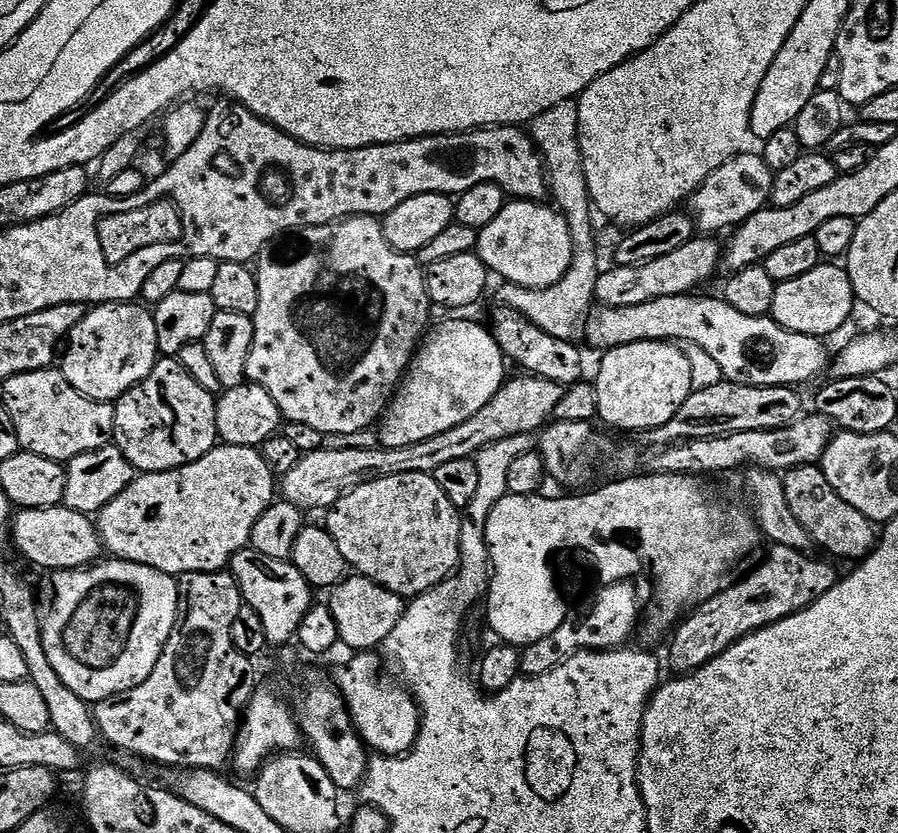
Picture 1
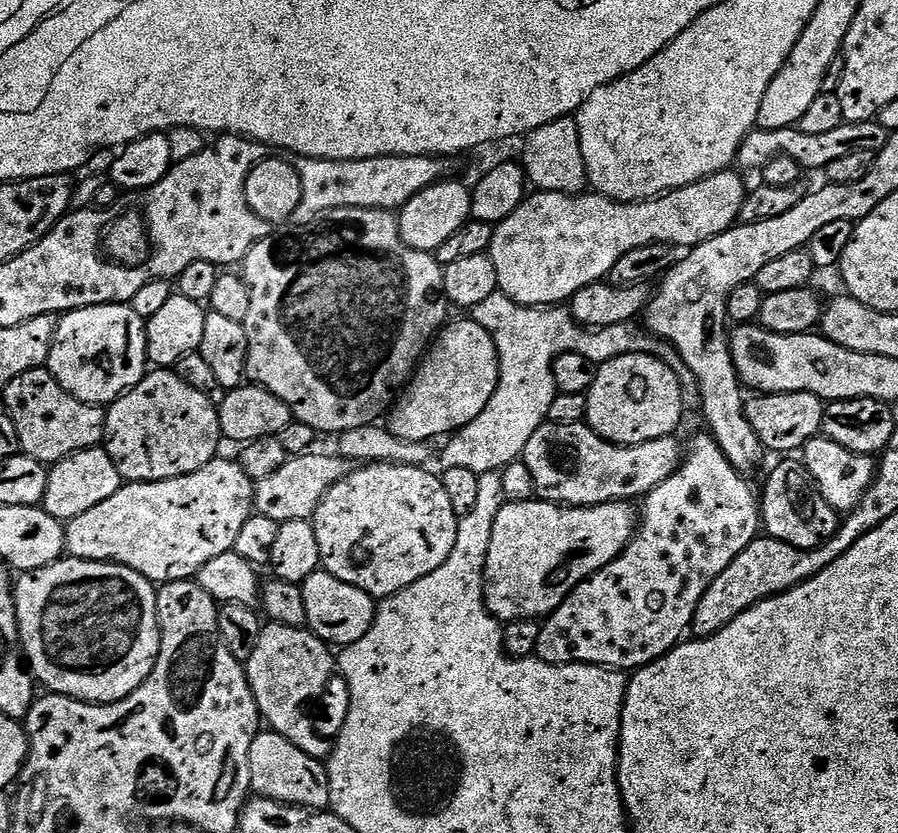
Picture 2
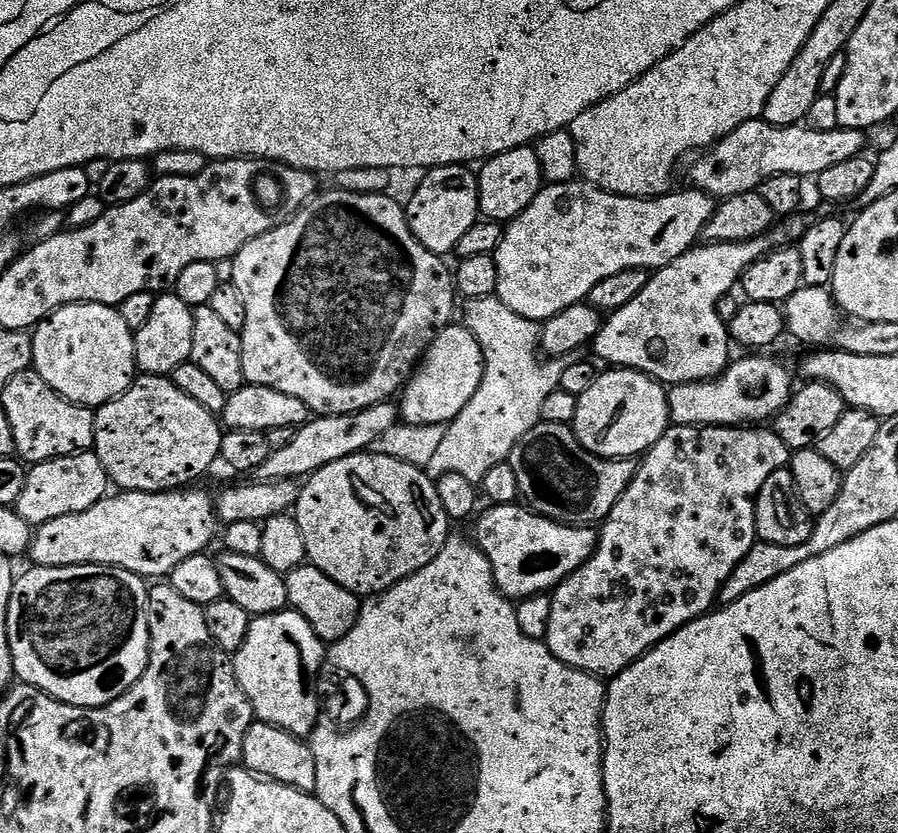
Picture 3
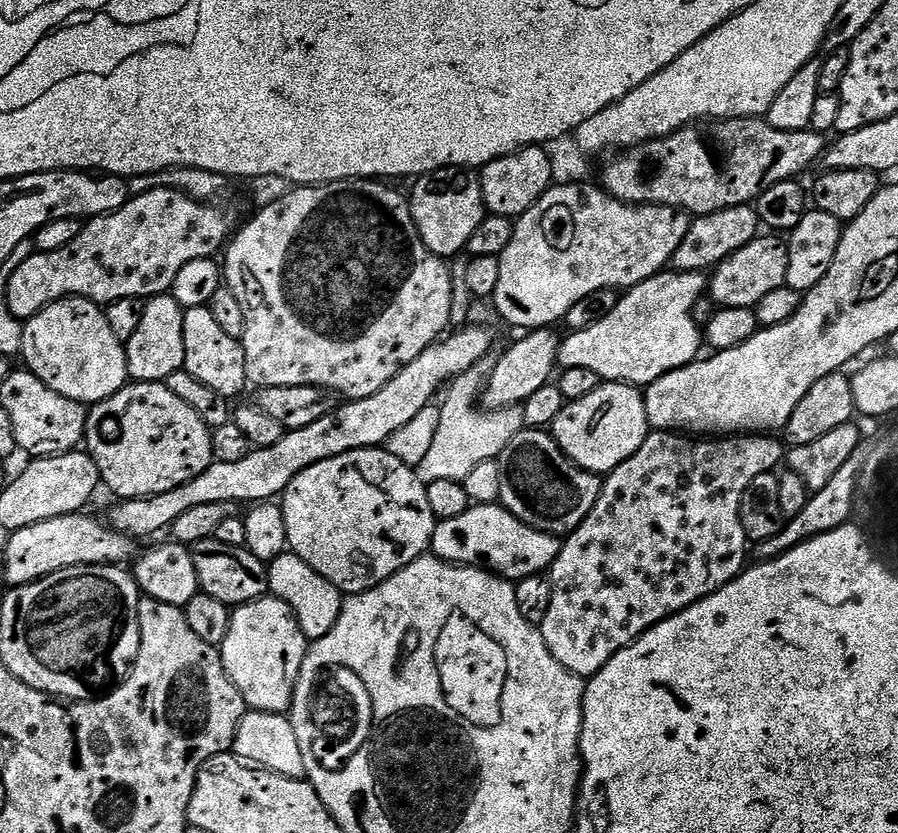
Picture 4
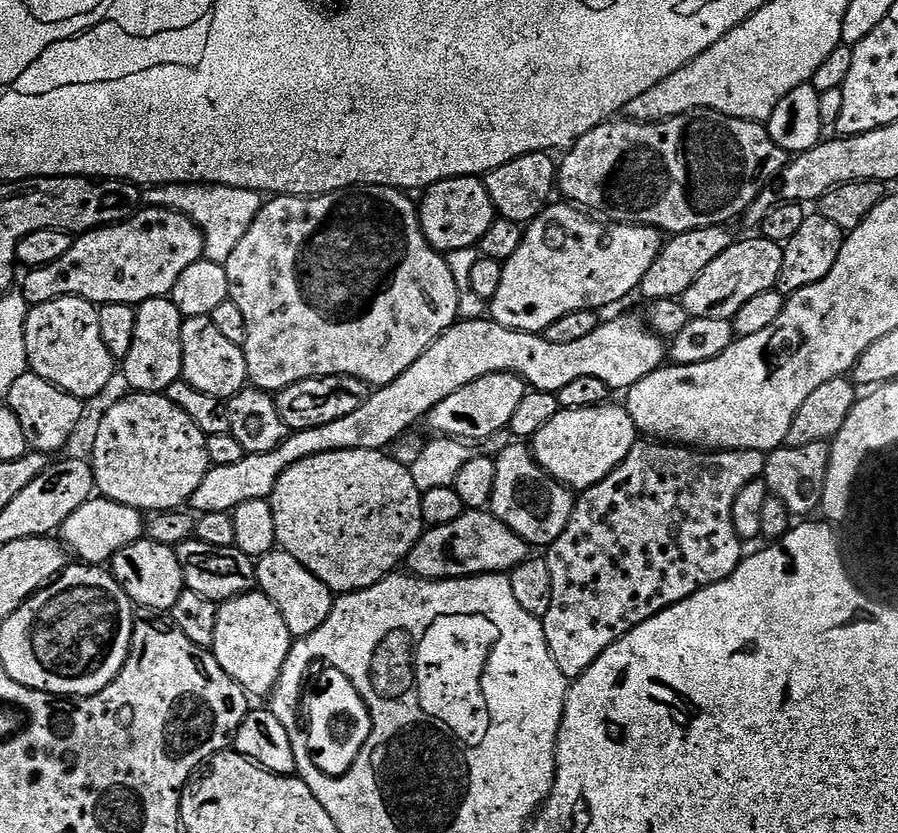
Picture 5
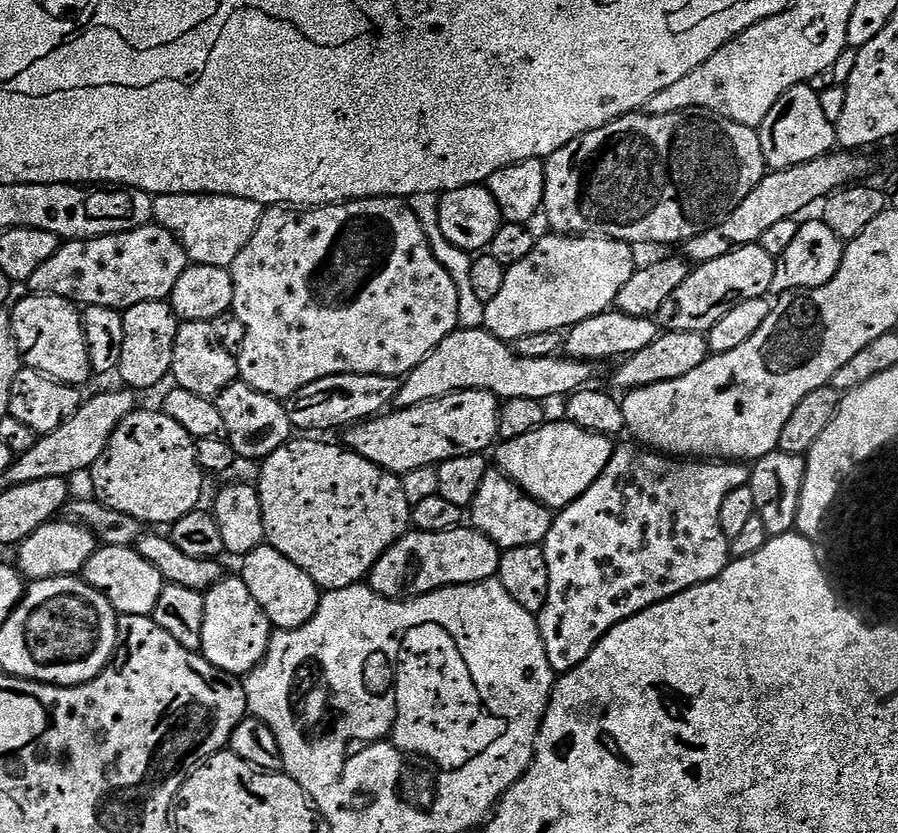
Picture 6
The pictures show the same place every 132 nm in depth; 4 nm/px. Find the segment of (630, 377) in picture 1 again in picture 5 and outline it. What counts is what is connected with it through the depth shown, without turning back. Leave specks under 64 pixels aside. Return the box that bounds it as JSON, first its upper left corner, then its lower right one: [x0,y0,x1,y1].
[530,402,638,490]

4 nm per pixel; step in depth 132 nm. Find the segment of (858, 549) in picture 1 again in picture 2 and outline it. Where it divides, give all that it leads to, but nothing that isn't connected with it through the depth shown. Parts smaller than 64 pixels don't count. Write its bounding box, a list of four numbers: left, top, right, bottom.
[759,458,841,548]

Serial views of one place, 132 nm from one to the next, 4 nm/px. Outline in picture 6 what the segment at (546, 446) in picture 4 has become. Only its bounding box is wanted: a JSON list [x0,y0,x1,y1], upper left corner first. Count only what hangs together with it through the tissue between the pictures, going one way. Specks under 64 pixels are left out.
[470,466,553,550]

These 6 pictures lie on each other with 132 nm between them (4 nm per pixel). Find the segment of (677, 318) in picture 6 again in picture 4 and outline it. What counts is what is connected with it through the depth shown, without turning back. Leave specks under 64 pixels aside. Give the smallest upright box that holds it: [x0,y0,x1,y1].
[710,234,787,309]

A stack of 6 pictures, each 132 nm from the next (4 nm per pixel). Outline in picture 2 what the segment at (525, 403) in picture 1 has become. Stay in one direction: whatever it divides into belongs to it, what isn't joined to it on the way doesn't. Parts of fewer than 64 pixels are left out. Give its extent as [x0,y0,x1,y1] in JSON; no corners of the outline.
[252,450,350,524]

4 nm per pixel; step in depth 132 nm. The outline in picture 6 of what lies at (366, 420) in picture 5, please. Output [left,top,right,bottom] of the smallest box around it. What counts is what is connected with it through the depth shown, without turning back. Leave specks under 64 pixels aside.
[394,327,592,409]

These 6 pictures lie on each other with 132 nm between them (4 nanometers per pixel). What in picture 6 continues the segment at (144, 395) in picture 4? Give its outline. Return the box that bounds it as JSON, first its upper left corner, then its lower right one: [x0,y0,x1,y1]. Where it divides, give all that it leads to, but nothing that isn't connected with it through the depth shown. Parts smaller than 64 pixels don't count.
[90,407,206,526]

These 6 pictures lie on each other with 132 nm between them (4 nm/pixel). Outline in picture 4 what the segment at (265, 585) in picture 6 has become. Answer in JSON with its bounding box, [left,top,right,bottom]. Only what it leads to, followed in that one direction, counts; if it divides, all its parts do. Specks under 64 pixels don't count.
[268,550,345,642]

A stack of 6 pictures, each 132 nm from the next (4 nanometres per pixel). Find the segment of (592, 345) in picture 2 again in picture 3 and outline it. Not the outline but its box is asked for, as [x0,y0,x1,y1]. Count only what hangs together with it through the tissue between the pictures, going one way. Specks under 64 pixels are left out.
[426,296,569,485]

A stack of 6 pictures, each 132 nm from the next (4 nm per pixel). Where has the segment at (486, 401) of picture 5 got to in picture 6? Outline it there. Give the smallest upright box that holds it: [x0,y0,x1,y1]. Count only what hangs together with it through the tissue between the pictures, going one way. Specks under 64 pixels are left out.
[343,388,501,474]

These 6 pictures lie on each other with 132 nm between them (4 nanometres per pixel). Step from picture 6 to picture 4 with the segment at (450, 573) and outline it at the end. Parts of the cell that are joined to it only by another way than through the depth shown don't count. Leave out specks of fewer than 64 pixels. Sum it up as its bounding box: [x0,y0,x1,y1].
[431,503,561,582]

